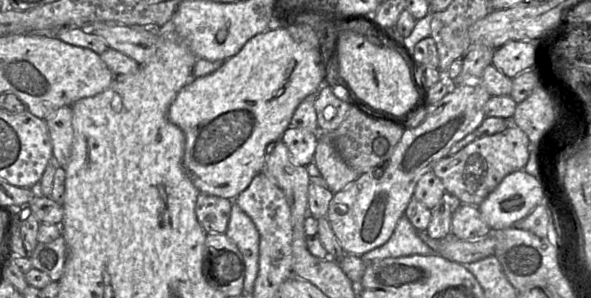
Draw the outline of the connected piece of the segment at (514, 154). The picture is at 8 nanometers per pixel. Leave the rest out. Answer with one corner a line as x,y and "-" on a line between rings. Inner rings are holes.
514,124
502,132
478,137
453,156
442,158
432,168
442,181
445,191
456,201
456,206
478,206
510,173
523,170
529,159
529,138

